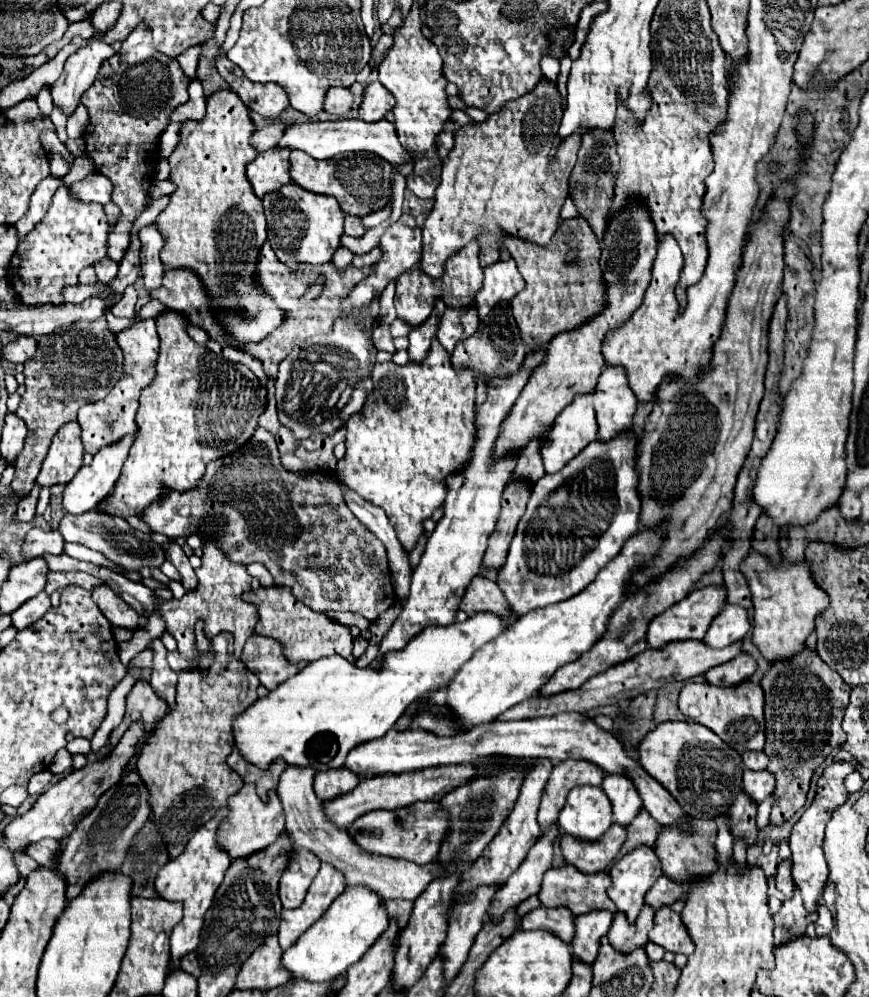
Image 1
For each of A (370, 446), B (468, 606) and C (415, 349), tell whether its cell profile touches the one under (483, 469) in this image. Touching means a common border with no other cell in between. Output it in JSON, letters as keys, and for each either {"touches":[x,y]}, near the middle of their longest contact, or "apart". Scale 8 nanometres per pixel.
{"A":{"touches":[463,462]},"B":{"touches":[465,589]},"C":"apart"}

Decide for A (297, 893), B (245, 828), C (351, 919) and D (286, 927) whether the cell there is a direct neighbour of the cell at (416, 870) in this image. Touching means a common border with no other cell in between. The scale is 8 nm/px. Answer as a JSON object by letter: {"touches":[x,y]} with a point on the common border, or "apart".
{"A":{"touches":[311,851]},"B":{"touches":[282,808]},"C":{"touches":[368,888]},"D":{"touches":[337,870]}}

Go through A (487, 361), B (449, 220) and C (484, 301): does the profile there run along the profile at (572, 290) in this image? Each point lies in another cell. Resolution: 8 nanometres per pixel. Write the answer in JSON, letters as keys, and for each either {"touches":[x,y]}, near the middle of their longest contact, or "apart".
{"A":{"touches":[519,330]},"B":{"touches":[528,239]},"C":{"touches":[520,276]}}

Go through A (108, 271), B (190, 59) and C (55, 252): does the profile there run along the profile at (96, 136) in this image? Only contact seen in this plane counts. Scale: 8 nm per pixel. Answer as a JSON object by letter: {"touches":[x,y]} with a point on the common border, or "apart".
{"A":{"touches":[112,260]},"B":{"touches":[182,69]},"C":{"touches":[106,241]}}

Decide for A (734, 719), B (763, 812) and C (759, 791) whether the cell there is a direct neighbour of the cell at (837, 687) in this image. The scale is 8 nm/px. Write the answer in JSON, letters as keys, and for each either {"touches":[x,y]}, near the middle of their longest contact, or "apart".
{"A":{"touches":[763,715]},"B":{"touches":[772,805]},"C":{"touches":[774,778]}}

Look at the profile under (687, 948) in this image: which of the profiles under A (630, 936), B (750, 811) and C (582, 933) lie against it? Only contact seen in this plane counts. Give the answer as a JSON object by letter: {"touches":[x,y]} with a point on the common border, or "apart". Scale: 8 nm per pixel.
{"A":{"touches":[653,925]},"B":"apart","C":"apart"}

